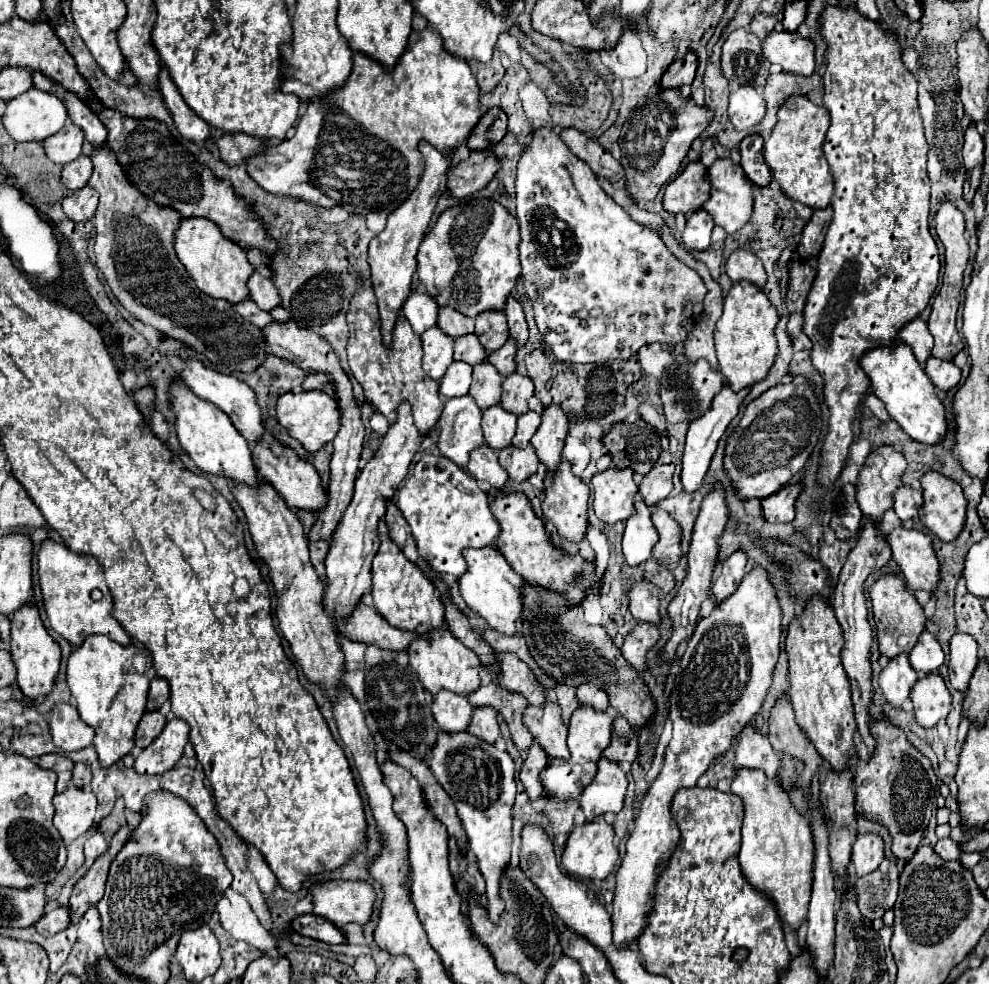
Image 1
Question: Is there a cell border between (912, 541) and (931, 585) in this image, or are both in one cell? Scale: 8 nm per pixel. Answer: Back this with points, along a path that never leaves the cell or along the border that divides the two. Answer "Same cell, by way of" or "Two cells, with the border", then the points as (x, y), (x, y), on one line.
Same cell, by way of (924, 563)

